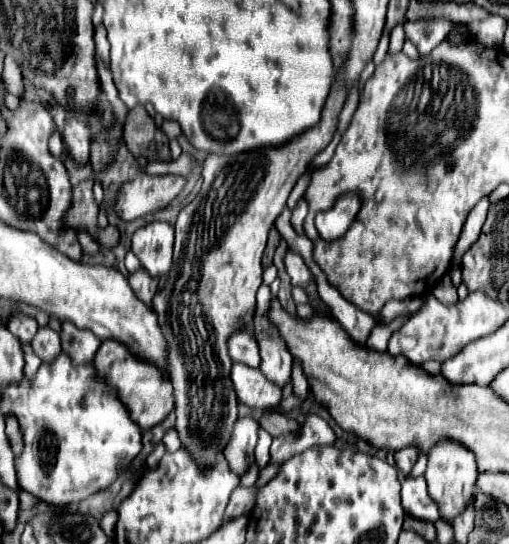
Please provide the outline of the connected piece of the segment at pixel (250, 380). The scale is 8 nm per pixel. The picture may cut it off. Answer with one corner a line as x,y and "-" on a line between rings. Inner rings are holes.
234,363
230,379
234,383
234,391
238,395
238,401
248,405
250,409
268,409
278,407
282,399
280,387
270,383
258,369

